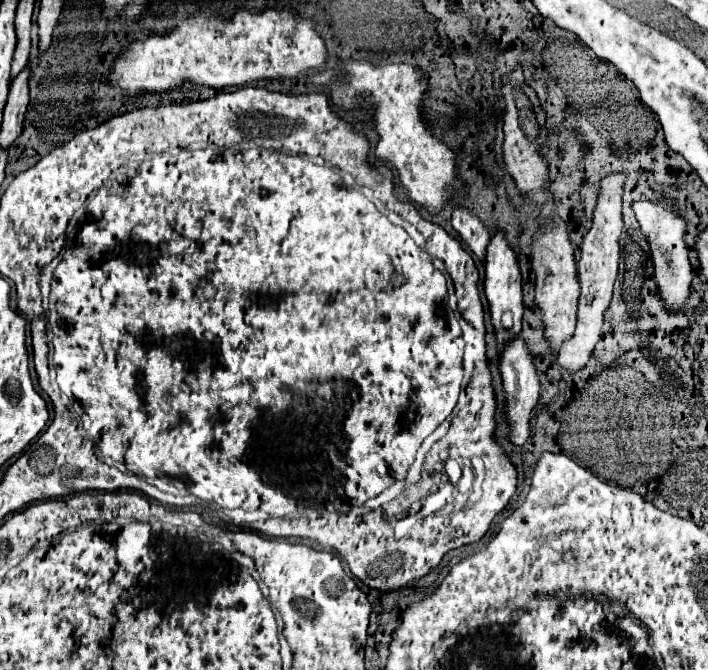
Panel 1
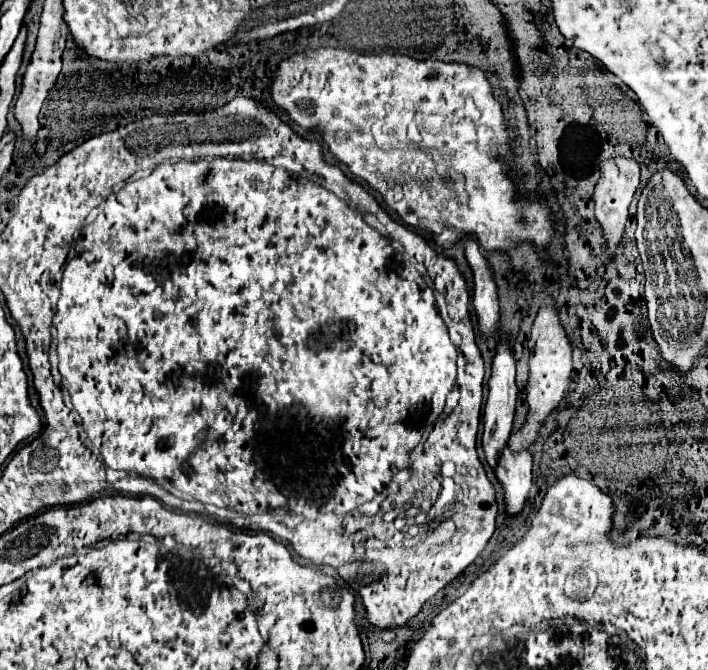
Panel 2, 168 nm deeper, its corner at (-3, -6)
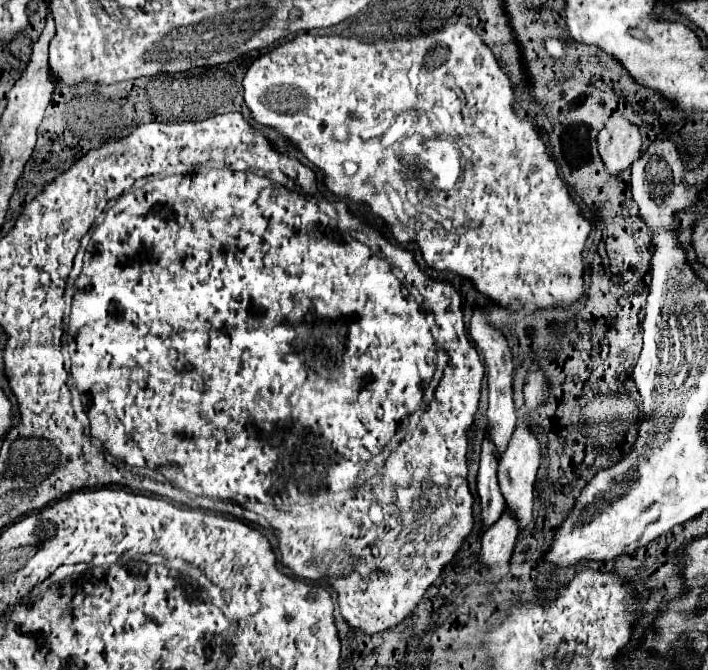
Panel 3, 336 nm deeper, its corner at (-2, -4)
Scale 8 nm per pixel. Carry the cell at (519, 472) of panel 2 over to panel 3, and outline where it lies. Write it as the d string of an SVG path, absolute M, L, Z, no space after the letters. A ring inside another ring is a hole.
M504 510L498 522L494 522L484 534L482 534L482 550L480 560L482 564L490 566L492 570L492 582L502 578L508 572L508 560L514 550L516 538L520 532L518 516L514 516L510 510Z

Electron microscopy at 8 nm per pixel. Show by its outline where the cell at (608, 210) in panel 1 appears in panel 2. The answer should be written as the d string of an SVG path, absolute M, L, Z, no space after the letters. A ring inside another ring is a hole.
M611 156L607 160L601 160L599 162L599 168L601 168L601 178L595 186L595 194L593 194L593 200L595 200L595 216L597 220L601 222L603 226L603 234L605 234L605 248L609 250L609 256L615 252L621 236L623 236L623 230L625 230L625 222L629 220L629 204L639 188L639 164L637 160L633 158L625 158L625 156Z

